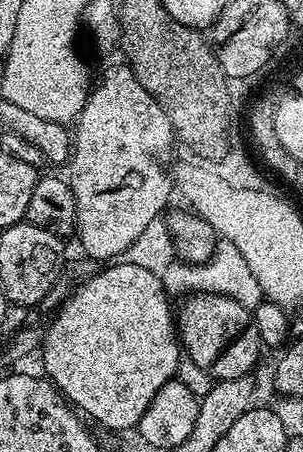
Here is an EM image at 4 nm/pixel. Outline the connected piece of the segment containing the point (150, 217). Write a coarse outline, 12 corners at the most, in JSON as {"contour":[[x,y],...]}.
{"contour":[[125,64],[93,83],[68,181],[90,260],[163,213],[176,146]]}

